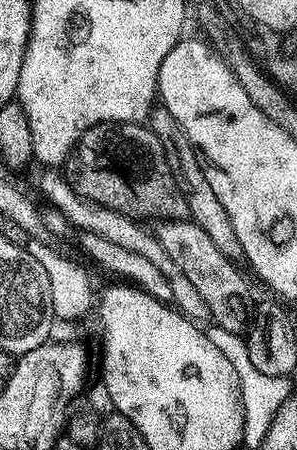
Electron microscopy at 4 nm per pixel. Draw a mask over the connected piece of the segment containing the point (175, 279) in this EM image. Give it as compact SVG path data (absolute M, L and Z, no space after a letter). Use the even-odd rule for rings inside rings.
M64 176L49 177L42 183L41 189L45 192L45 197L70 221L71 224L82 230L88 230L97 233L102 237L110 240L110 242L119 243L128 251L135 251L138 255L146 256L152 263L159 267L159 271L166 276L167 283L171 285L171 295L173 296L172 304L176 306L180 312L186 317L198 322L205 323L210 320L209 308L207 303L203 303L202 296L199 291L191 283L191 279L187 279L187 275L183 275L183 271L179 271L179 263L175 263L175 259L171 259L171 255L167 253L159 243L159 239L152 232L149 233L142 222L123 215L119 211L111 211L102 205L96 205L93 201L83 200L72 184ZM65 180L65 181L64 181Z

